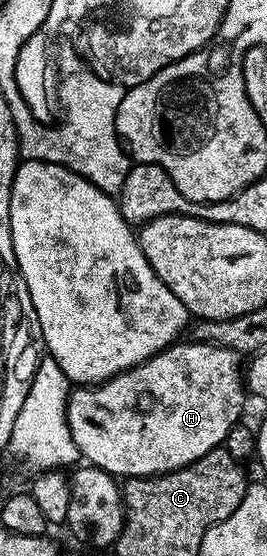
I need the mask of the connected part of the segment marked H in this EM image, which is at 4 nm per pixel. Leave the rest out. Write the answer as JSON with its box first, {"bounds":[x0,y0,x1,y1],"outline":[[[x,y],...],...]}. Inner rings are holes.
{"bounds":[68,340,246,480],"outline":[[[180,340],[167,350],[161,350],[153,358],[147,358],[132,370],[123,370],[121,374],[115,374],[99,384],[84,384],[73,389],[68,396],[68,427],[70,436],[74,436],[74,444],[78,444],[81,459],[87,460],[91,465],[124,480],[153,478],[155,474],[168,474],[171,470],[181,470],[183,466],[189,466],[191,462],[197,462],[202,456],[206,456],[206,452],[223,447],[230,430],[244,418],[244,394],[246,395],[246,374],[242,369],[241,355],[230,348],[211,346],[208,342]]]}

